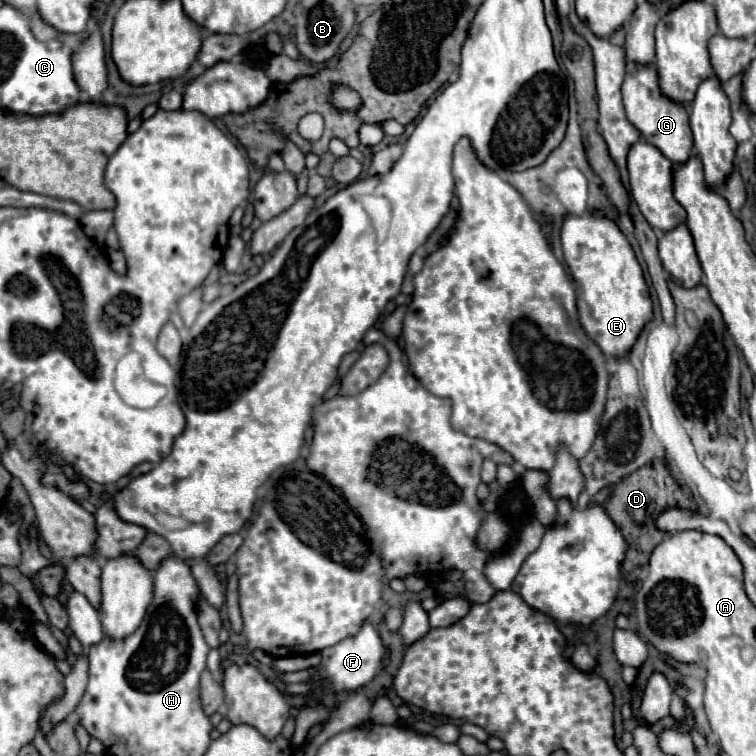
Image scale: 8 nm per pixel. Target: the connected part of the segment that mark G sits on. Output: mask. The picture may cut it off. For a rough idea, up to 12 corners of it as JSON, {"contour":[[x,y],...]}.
{"contour":[[631,63],[627,119],[673,163],[693,153],[683,103],[659,89],[653,65]]}

